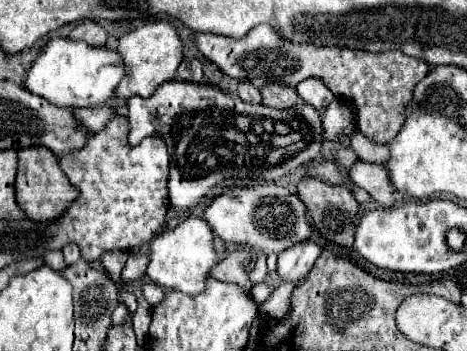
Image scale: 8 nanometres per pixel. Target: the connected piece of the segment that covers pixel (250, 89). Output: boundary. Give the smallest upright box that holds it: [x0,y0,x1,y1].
[238,81,262,101]

